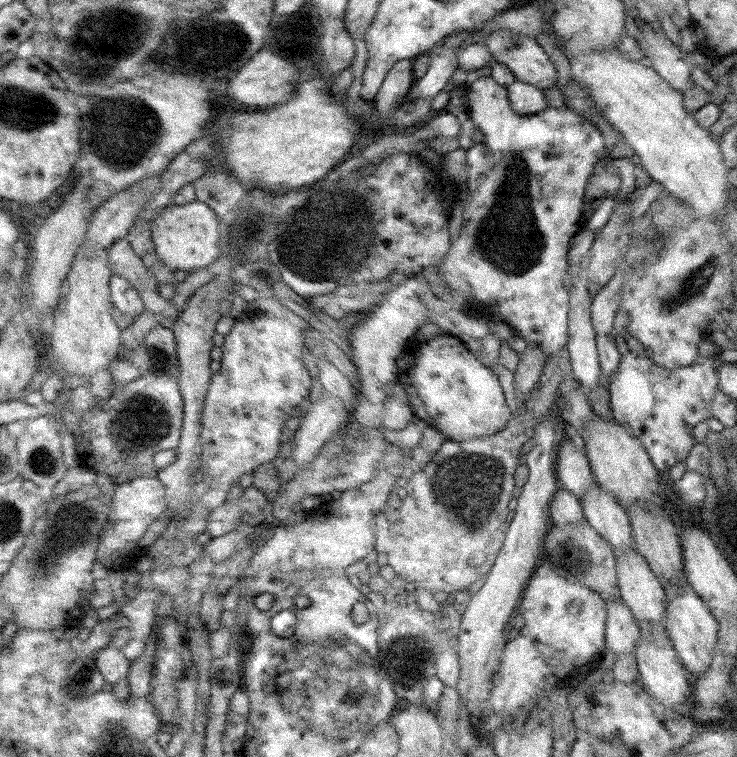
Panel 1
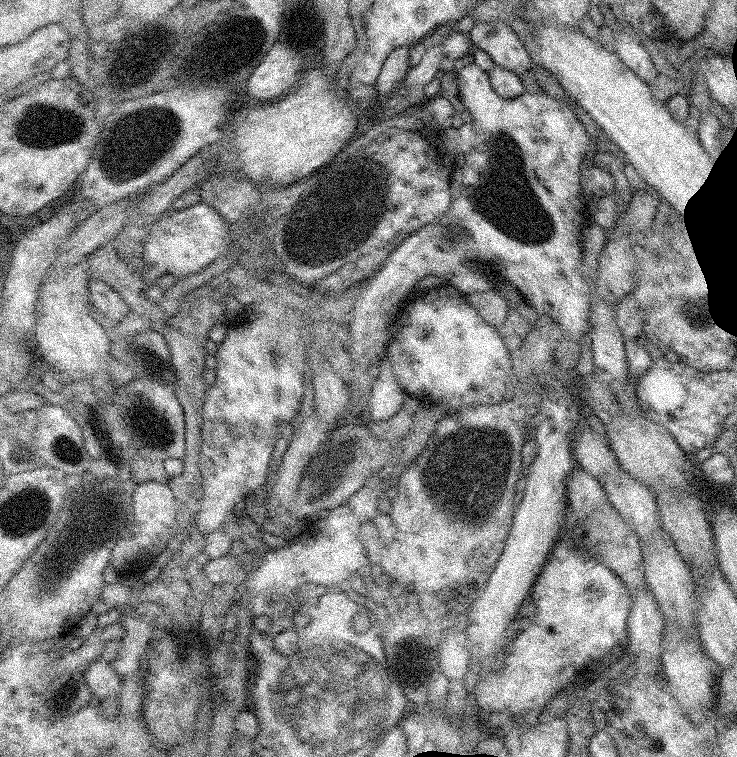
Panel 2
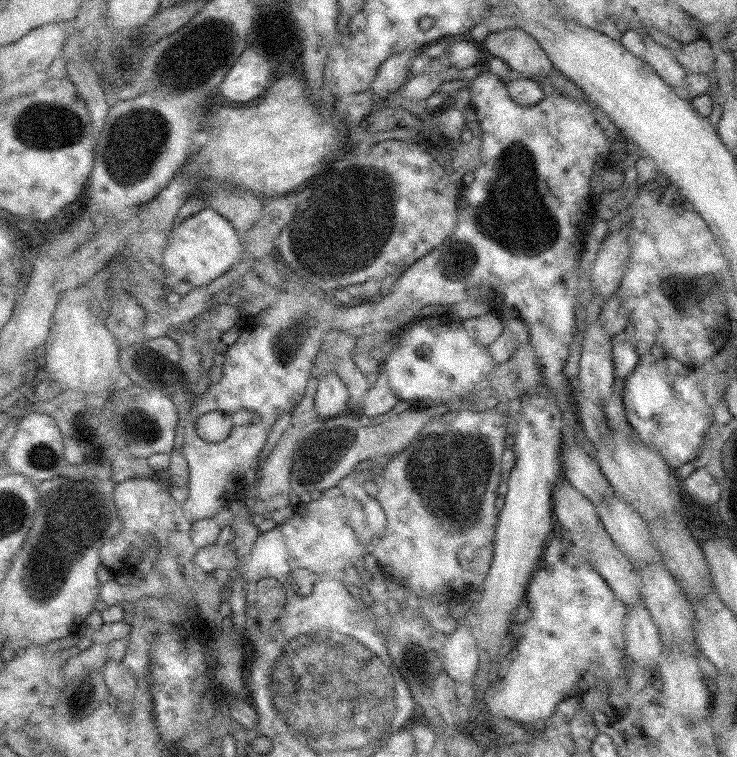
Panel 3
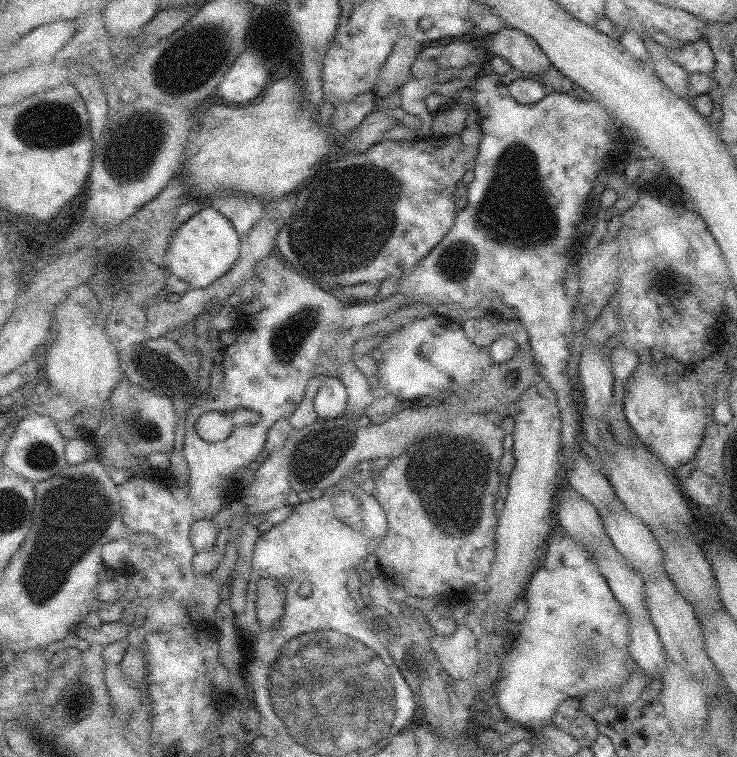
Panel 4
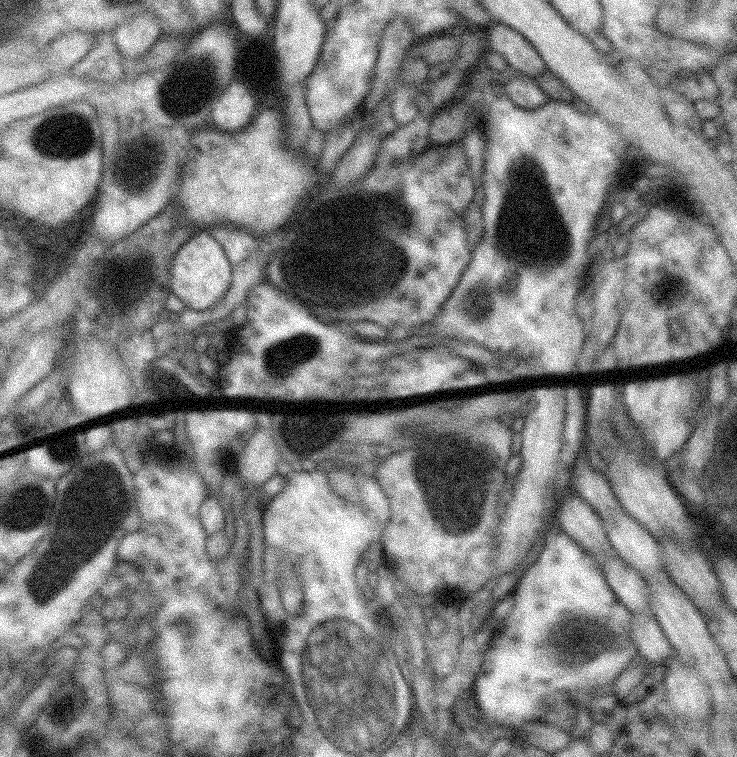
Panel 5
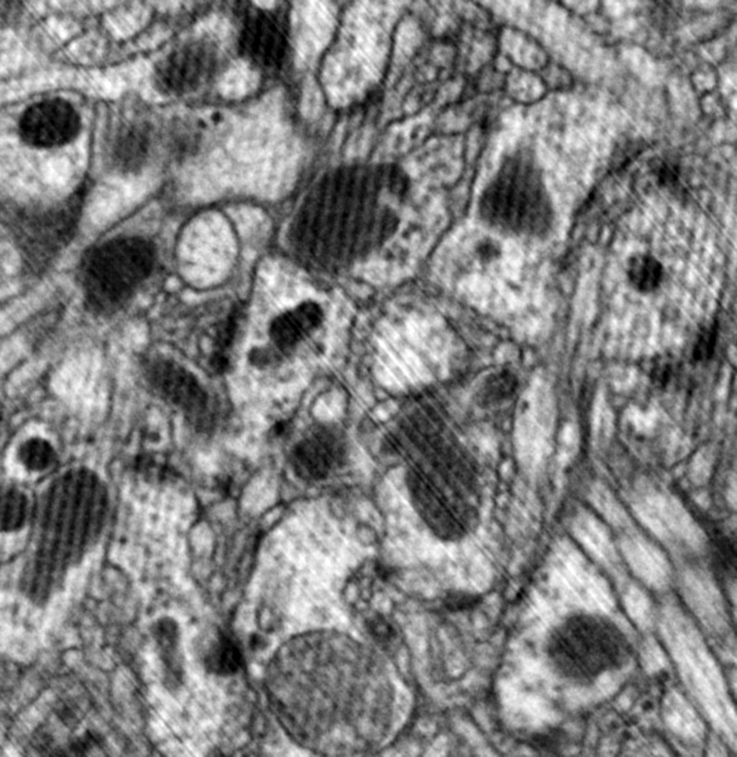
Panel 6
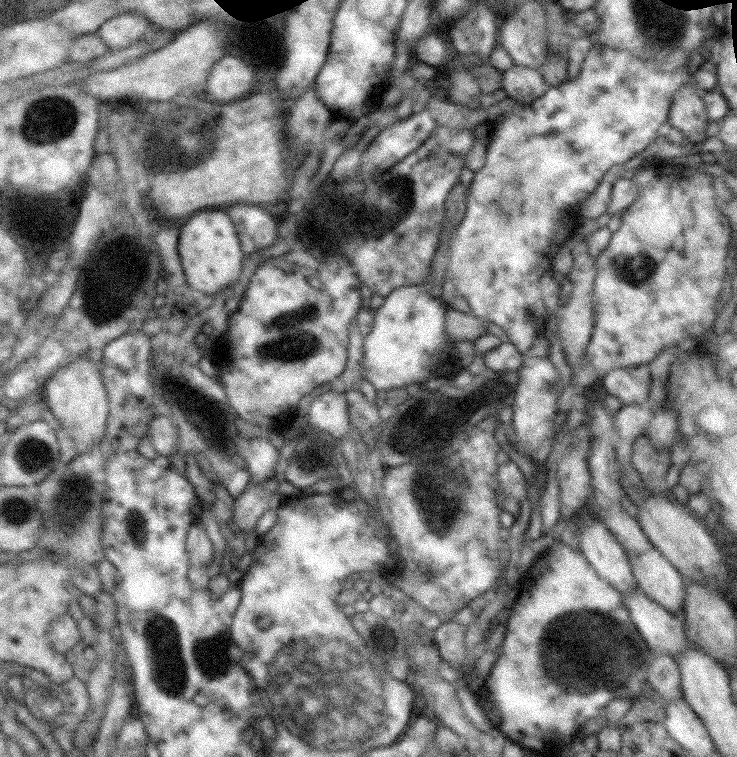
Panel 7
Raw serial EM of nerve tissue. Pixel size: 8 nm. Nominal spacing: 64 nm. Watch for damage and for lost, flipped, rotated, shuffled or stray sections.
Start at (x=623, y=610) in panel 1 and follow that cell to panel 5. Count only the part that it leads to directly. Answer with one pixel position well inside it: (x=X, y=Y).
(x=649, y=639)

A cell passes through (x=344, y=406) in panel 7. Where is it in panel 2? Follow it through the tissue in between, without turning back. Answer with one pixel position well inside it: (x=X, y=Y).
(x=332, y=394)

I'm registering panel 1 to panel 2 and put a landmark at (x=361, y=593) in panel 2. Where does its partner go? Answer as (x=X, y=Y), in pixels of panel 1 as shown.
(x=364, y=582)

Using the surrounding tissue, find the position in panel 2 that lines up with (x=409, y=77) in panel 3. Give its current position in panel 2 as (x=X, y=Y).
(x=409, y=69)

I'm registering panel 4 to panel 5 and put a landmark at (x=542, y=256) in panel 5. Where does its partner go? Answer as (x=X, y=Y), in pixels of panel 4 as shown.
(x=524, y=231)

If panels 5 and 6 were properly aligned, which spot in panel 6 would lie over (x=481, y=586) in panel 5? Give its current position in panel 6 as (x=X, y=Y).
(x=490, y=589)

